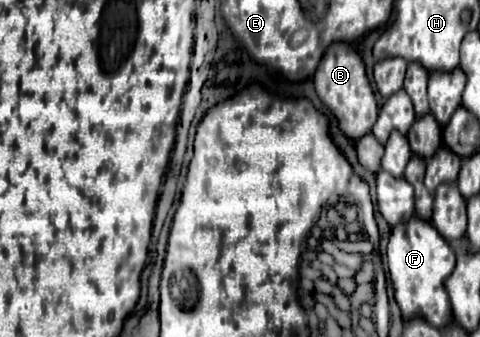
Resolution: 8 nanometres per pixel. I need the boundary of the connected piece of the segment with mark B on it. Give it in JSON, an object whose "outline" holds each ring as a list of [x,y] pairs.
{"outline":[[[332,44],[326,50],[326,54],[314,74],[314,86],[316,86],[316,94],[322,100],[322,104],[338,120],[338,130],[348,140],[356,142],[360,136],[366,136],[372,130],[372,126],[378,118],[378,104],[376,104],[372,86],[366,78],[364,62],[354,48],[350,48],[348,44]]]}

